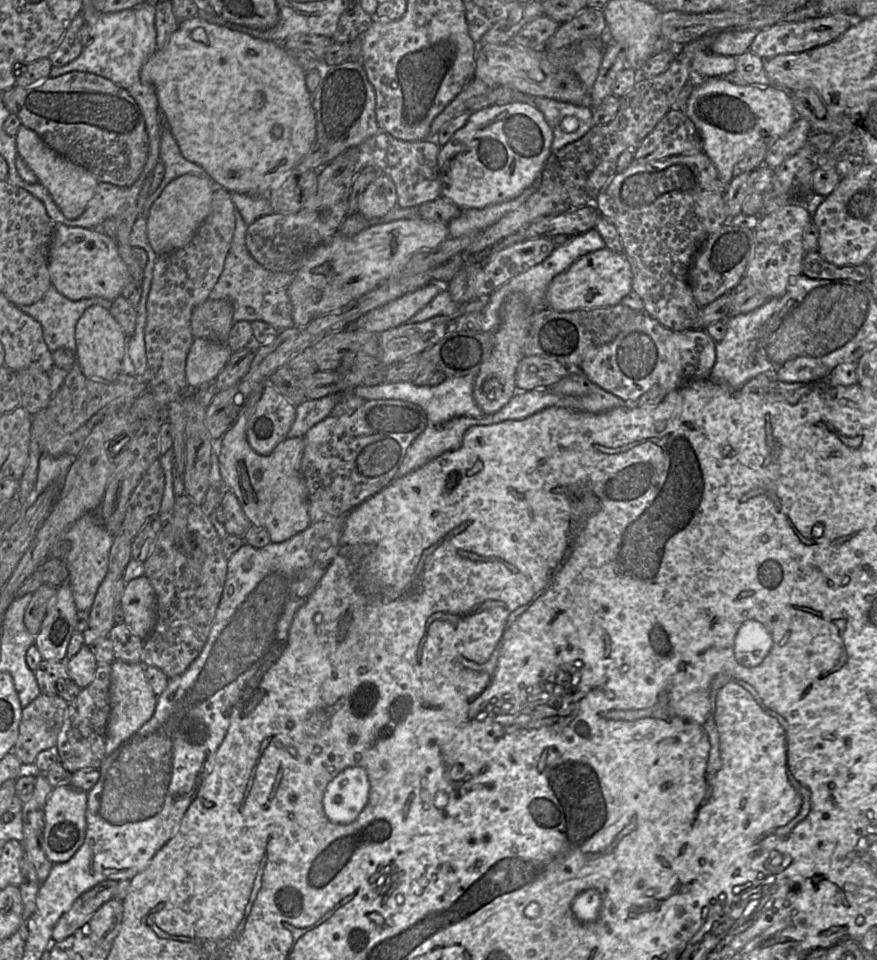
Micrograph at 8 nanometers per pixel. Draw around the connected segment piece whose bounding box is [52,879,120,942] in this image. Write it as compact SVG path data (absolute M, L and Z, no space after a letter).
M101 881L81 894L54 926L52 942L63 940L82 927L104 903L113 898L118 881Z

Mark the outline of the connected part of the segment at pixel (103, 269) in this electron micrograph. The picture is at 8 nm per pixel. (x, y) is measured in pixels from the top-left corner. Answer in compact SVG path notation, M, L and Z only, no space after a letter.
M56 224L49 250L48 269L52 286L66 298L77 301L91 297L115 300L131 275L118 253L117 242L101 229Z

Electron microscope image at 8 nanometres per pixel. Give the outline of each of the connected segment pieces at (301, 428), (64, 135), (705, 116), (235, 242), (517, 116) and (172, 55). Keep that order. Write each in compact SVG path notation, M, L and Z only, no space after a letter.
M341 393L329 394L319 399L305 400L296 406L296 417L287 438L303 436L308 429L331 415Z
M71 71L29 87L14 85L2 92L1 97L10 112L19 117L22 126L38 134L58 154L87 169L98 182L129 187L143 171L149 153L143 113L134 98L111 80L89 72Z
M723 77L705 78L701 81L701 83L693 87L683 111L694 123L702 140L703 152L711 159L711 161L715 165L718 172L719 180L726 189L732 179L736 176L736 166L739 160L750 148L752 148L758 141L765 141L768 145L770 145L780 137L785 136L790 131L796 119L798 118L792 104L790 93L788 93L787 91L771 84L766 87L753 86L749 84L736 84L726 80Z
M235 208L235 230L230 249L226 256L223 271L210 292L210 299L225 299L233 306L233 320L263 321L279 331L294 327L292 304L288 296L288 286L294 273L272 272L259 264L250 254L246 246L248 225Z
M527 102L494 104L476 111L438 153L440 197L461 209L510 201L540 178L552 154L552 141L553 131L544 115Z
M199 16L180 21L167 45L162 49L157 49L144 63L140 71L141 80L151 84L155 89L163 125L171 131L182 156L201 166L215 185L230 193L239 192L254 196L266 196L280 180L296 169L299 162L315 145L316 116L312 107L313 95L306 87L305 77L306 72L287 53L281 43L255 38L249 34L207 22Z

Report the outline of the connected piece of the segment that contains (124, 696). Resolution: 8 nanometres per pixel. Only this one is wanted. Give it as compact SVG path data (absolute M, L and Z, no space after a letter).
M114 660L111 666L110 716L106 730L106 755L113 753L153 716L158 698L146 679L143 664Z

